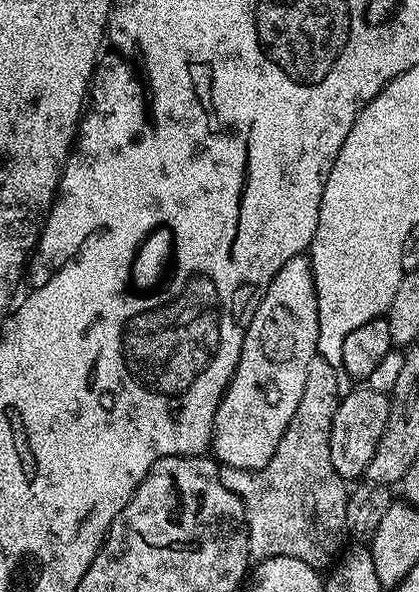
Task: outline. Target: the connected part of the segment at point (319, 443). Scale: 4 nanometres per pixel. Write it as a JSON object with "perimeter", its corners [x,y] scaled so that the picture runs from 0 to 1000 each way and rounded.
{"perimeter":[[[749,601],[742,618],[733,618],[733,652],[723,652],[723,672],[714,672],[714,686],[647,780],[606,797],[535,787],[518,792],[532,821],[542,821],[542,828],[551,828],[580,848],[585,887],[594,892],[594,938],[606,948],[683,939],[718,944],[740,958],[766,963],[797,951],[800,941],[816,931],[814,917],[828,912],[823,883],[833,831],[826,813],[790,784],[790,713],[819,667],[804,644],[807,633],[807,623],[795,622],[790,611],[768,601]]]}

